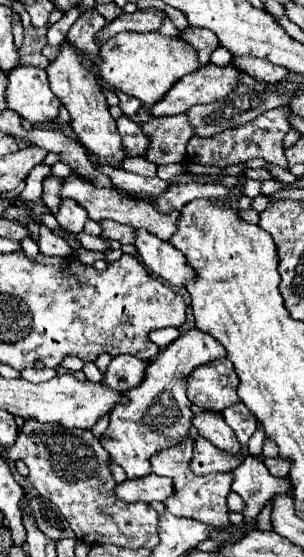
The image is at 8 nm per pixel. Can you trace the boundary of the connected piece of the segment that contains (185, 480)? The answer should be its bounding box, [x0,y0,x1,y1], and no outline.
[151,436,233,526]

